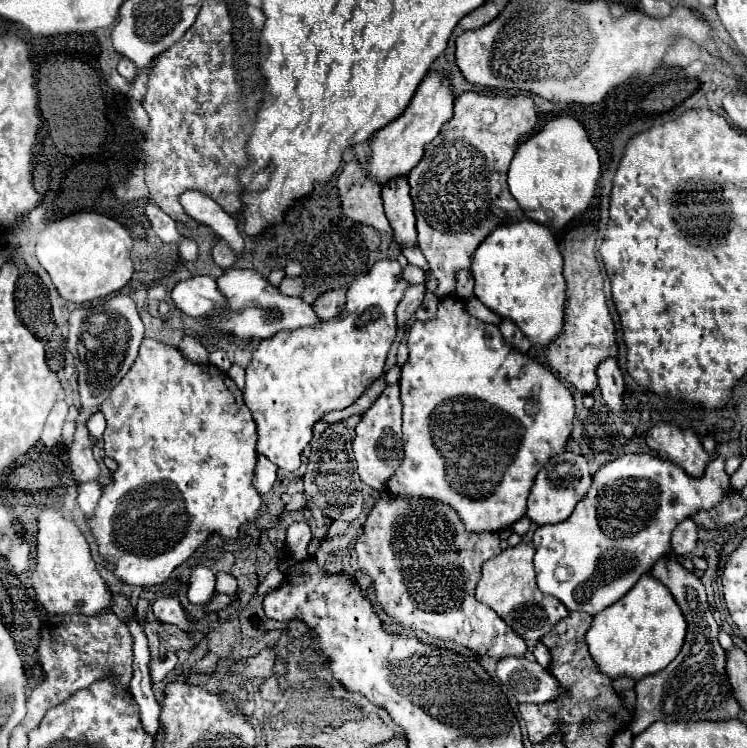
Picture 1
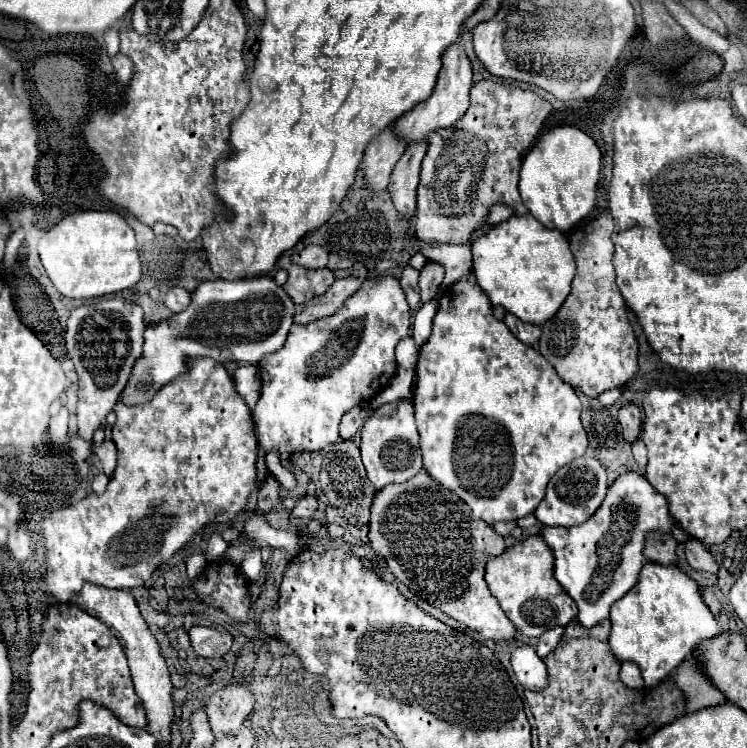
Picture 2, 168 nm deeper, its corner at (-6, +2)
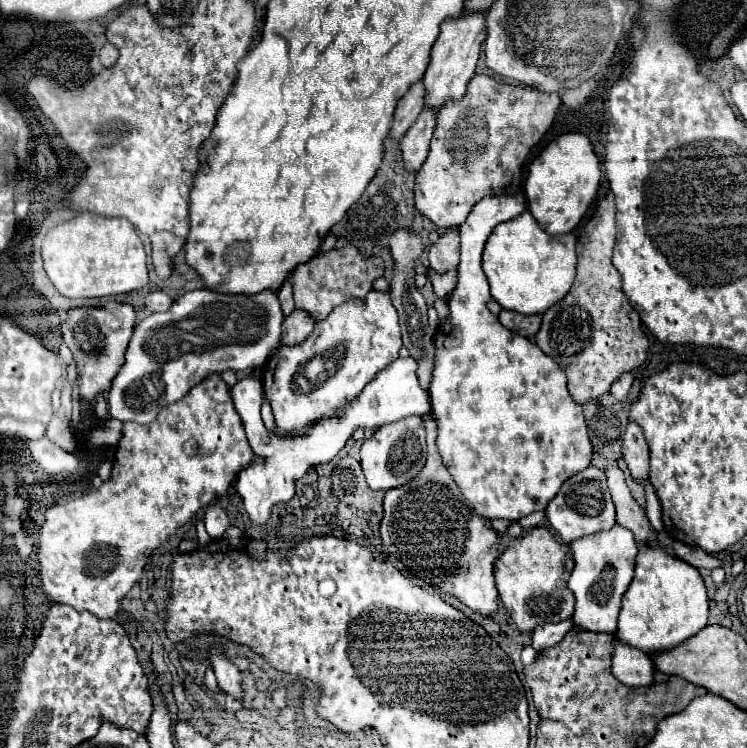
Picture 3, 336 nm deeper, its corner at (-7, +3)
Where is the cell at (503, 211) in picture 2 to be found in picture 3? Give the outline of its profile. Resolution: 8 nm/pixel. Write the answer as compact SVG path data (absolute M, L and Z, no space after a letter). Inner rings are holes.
M521 193L517 195L501 195L501 197L485 197L481 199L473 211L469 213L465 225L459 227L459 235L461 235L461 263L457 267L457 287L453 289L453 293L449 295L447 299L447 305L449 305L449 317L445 323L441 323L441 329L439 333L435 335L433 343L435 343L435 367L433 367L433 377L431 377L431 385L429 385L429 397L431 397L431 413L437 421L437 449L441 453L441 459L443 459L443 465L447 467L447 471L451 473L451 477L455 479L457 487L461 489L461 493L465 495L465 499L473 505L473 509L485 517L485 519L507 519L507 521L519 521L521 517L533 513L533 511L543 511L545 505L549 503L551 497L557 495L559 487L563 485L565 479L569 479L571 475L583 471L589 463L591 463L591 453L593 453L593 447L591 447L591 439L589 439L589 431L587 431L587 425L585 425L585 417L583 417L583 405L575 403L567 391L567 379L565 379L565 373L559 369L559 365L547 357L545 353L541 353L541 349L537 349L535 343L531 343L529 339L521 337L521 335L515 335L511 333L509 329L505 329L499 321L497 321L497 315L493 315L489 309L487 309L487 301L491 299L491 293L489 293L489 283L487 283L487 277L481 269L481 253L483 253L483 245L487 241L487 237L491 235L493 227L497 223L503 223L503 221L509 221L517 215L521 215L525 211L525 197Z

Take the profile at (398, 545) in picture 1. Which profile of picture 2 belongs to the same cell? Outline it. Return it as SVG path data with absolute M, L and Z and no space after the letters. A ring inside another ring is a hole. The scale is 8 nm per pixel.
M420 470L408 482L392 484L376 492L368 538L392 574L420 600L440 608L486 638L514 638L516 628L484 580L486 562L500 556L506 548L504 538L484 520L474 520L468 504L432 480L426 470Z

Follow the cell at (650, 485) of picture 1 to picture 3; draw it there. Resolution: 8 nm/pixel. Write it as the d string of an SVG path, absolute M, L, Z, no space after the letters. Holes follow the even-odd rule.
M613 525L613 529L595 533L593 537L583 537L583 541L573 541L573 545L567 547L575 559L575 567L569 577L569 589L577 599L571 621L585 631L615 633L621 597L633 581L635 557L639 551L633 533L621 525Z

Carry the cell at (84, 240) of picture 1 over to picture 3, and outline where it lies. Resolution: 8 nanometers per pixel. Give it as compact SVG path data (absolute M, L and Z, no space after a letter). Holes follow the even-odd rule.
M79 213L55 225L43 239L43 263L51 283L69 299L129 293L147 285L147 259L143 243L125 219Z

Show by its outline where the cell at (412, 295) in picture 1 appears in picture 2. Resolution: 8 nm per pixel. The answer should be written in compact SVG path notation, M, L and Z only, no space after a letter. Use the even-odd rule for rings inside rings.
M428 260L426 266L420 270L420 298L422 302L430 302L444 280L444 266L440 262Z

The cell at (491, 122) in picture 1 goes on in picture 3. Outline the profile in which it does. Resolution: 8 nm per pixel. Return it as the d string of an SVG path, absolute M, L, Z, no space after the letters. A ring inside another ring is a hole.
M475 75L467 85L467 97L463 97L461 101L449 101L437 115L431 151L415 177L415 207L419 209L419 213L433 221L435 227L443 233L449 229L459 229L471 213L473 205L483 197L515 195L523 191L527 175L525 159L529 159L533 147L537 147L547 133L547 113L551 113L553 125L559 105L561 99L557 95L547 95L533 87L499 83L487 75Z

